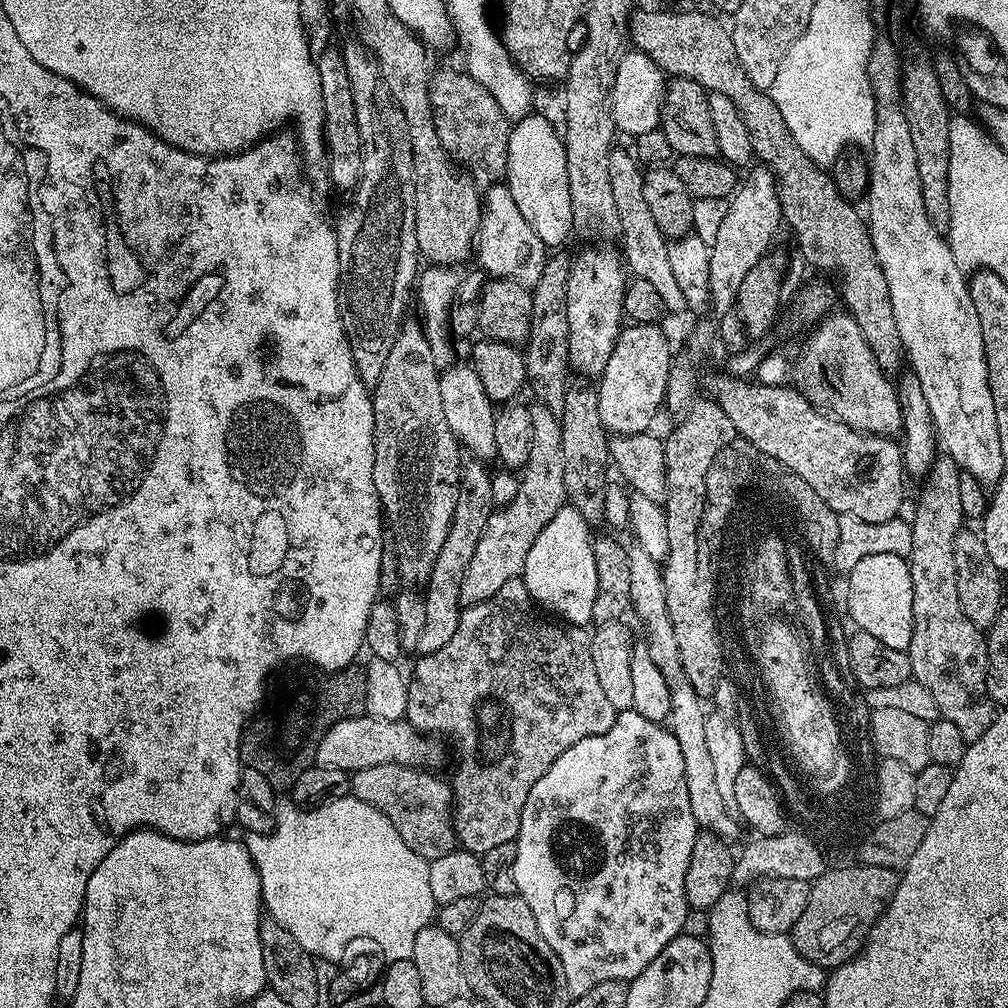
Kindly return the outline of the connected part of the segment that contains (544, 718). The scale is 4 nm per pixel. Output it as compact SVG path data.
M517 578L505 582L502 590L494 594L494 598L486 598L486 602L469 604L461 611L458 631L450 637L450 642L446 642L442 650L434 650L434 654L420 656L417 659L416 669L407 681L408 701L405 710L409 724L413 724L419 732L425 734L449 736L450 739L457 740L460 744L477 744L480 747L480 756L458 757L456 773L450 776L454 805L452 824L456 828L457 845L465 852L483 854L494 850L494 846L513 843L522 826L522 806L526 806L526 797L530 795L530 790L534 790L534 782L538 782L538 778L542 778L542 774L546 774L546 770L550 770L550 766L554 766L554 762L558 762L558 758L562 758L562 754L566 754L566 750L570 750L574 742L582 742L582 738L594 738L594 734L606 734L606 730L610 730L610 726L614 726L616 721L618 709L610 706L605 692L602 691L602 685L598 683L598 674L594 671L594 654L589 629L574 624L553 622L551 619L543 620L543 618L548 619L538 611L531 594L526 590L523 579Z

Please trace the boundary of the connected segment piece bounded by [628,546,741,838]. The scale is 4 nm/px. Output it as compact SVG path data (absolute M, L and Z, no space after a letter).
M639 546L628 548L630 564L630 600L631 611L636 611L640 624L644 627L643 639L650 650L650 658L654 658L654 666L662 670L662 678L666 680L666 686L670 692L670 727L674 738L678 738L678 746L682 749L682 766L686 766L686 791L690 793L690 810L694 810L694 818L701 829L712 832L716 836L733 838L740 832L741 825L737 817L722 802L722 794L714 783L714 765L710 758L710 749L706 746L706 722L709 717L704 713L705 701L696 693L694 686L690 686L690 678L686 678L686 670L682 670L682 656L678 654L678 642L674 639L674 628L670 622L670 612L666 610L666 590L664 586L664 574L661 565L646 550Z

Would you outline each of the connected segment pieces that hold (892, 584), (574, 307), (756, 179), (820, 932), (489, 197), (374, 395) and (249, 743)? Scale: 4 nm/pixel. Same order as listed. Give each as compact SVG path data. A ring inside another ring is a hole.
M870 554L846 573L848 616L855 627L874 634L882 646L907 652L914 634L914 586L905 557L898 554Z
M588 248L577 256L571 257L572 269L570 282L566 286L566 322L570 322L568 335L568 362L573 373L581 372L584 376L599 377L614 354L614 342L620 336L624 315L624 290L626 287L626 265L619 255L603 252L600 248Z
M770 174L764 176L752 176L748 181L737 187L734 195L727 201L728 213L722 218L715 238L710 242L710 286L708 287L709 307L715 311L715 315L721 315L731 311L735 307L738 294L738 287L742 284L746 275L756 264L759 264L765 257L765 252L776 232L776 227L781 227L782 217L780 214L780 203L776 193L776 179Z
M852 862L845 868L829 867L817 880L811 881L809 904L790 931L798 954L825 970L841 968L868 939L871 928L891 900L895 878L893 870L879 867L872 870Z
M497 182L483 193L480 231L474 245L474 256L477 261L480 259L479 267L489 277L513 280L529 290L536 285L542 274L546 259L545 244L518 210L507 183Z
M405 322L400 325L398 338L394 338L394 346L390 346L390 354L386 357L386 366L382 366L382 374L370 395L376 427L374 486L378 490L390 547L397 554L401 581L408 586L424 586L434 570L434 560L438 558L438 550L442 550L442 542L446 542L446 534L454 518L462 449L446 423L446 414L442 410L440 372L430 350L430 342L424 337L424 329L419 323Z
M356 667L316 674L320 676L302 681L300 688L289 694L288 701L277 712L268 707L257 711L249 720L244 738L240 741L243 763L258 770L272 788L291 790L302 770L313 767L322 734L346 718L365 715L367 674L363 667Z

